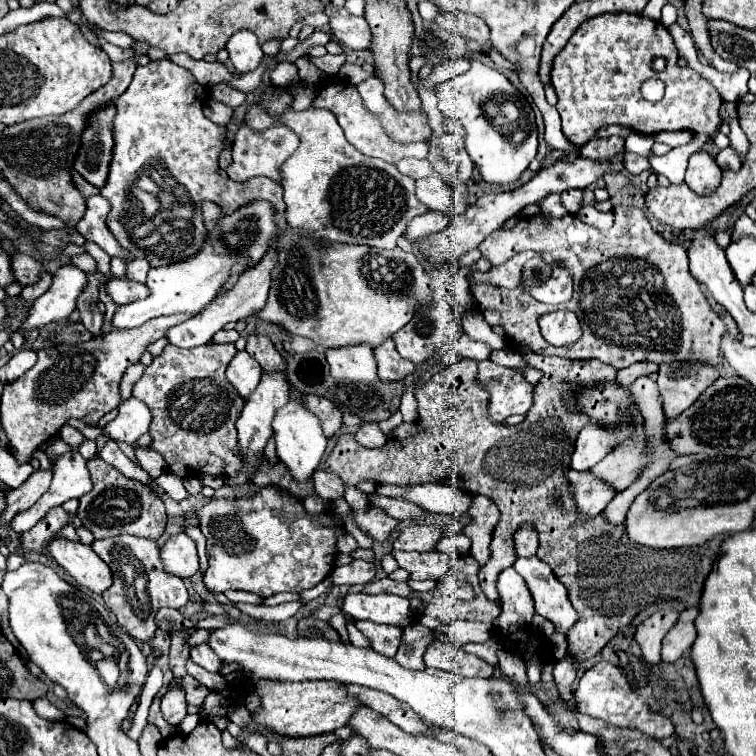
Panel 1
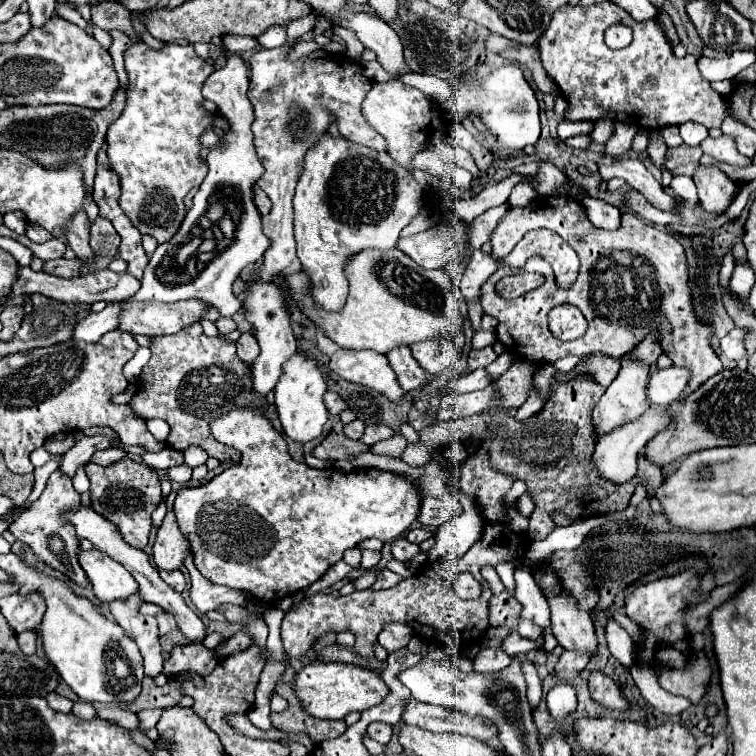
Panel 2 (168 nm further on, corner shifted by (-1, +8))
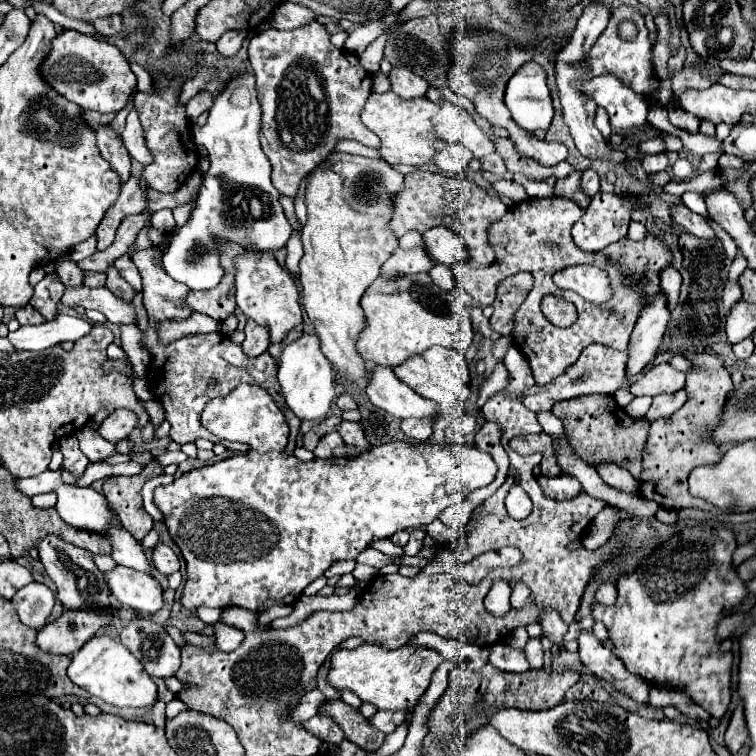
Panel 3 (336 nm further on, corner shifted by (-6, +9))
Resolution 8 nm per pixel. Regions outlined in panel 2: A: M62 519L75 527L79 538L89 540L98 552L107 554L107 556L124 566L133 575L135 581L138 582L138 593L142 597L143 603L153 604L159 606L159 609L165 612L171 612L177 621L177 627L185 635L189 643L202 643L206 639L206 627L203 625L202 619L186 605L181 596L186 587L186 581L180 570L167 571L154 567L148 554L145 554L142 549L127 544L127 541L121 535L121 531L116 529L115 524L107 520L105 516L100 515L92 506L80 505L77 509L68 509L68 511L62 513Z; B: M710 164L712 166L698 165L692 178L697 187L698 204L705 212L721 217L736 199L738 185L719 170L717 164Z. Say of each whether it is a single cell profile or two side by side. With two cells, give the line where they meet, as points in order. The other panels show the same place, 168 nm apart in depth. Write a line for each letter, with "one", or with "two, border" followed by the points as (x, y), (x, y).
A: two, border (158, 569), (158, 575), (180, 593)
B: one

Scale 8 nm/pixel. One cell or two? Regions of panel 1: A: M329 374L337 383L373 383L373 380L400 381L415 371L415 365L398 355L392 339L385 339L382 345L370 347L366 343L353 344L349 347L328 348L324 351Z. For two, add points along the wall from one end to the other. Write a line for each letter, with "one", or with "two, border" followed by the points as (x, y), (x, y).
A: two, border (373, 347), (372, 353), (376, 363), (376, 375), (379, 378)

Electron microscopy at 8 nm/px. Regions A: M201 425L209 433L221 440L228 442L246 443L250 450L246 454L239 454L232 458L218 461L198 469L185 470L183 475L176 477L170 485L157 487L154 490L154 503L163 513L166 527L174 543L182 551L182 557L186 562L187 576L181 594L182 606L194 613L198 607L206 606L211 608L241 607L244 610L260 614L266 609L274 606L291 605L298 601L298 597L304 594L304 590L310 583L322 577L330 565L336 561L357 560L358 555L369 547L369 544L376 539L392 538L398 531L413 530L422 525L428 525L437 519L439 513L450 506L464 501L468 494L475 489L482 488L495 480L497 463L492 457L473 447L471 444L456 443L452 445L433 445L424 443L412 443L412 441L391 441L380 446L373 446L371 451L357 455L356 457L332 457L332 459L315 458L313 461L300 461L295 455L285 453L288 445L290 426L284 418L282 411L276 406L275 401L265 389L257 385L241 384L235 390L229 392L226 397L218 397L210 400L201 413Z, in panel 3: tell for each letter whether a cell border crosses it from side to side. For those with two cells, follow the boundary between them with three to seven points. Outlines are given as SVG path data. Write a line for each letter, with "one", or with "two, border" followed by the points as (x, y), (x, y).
A: one

